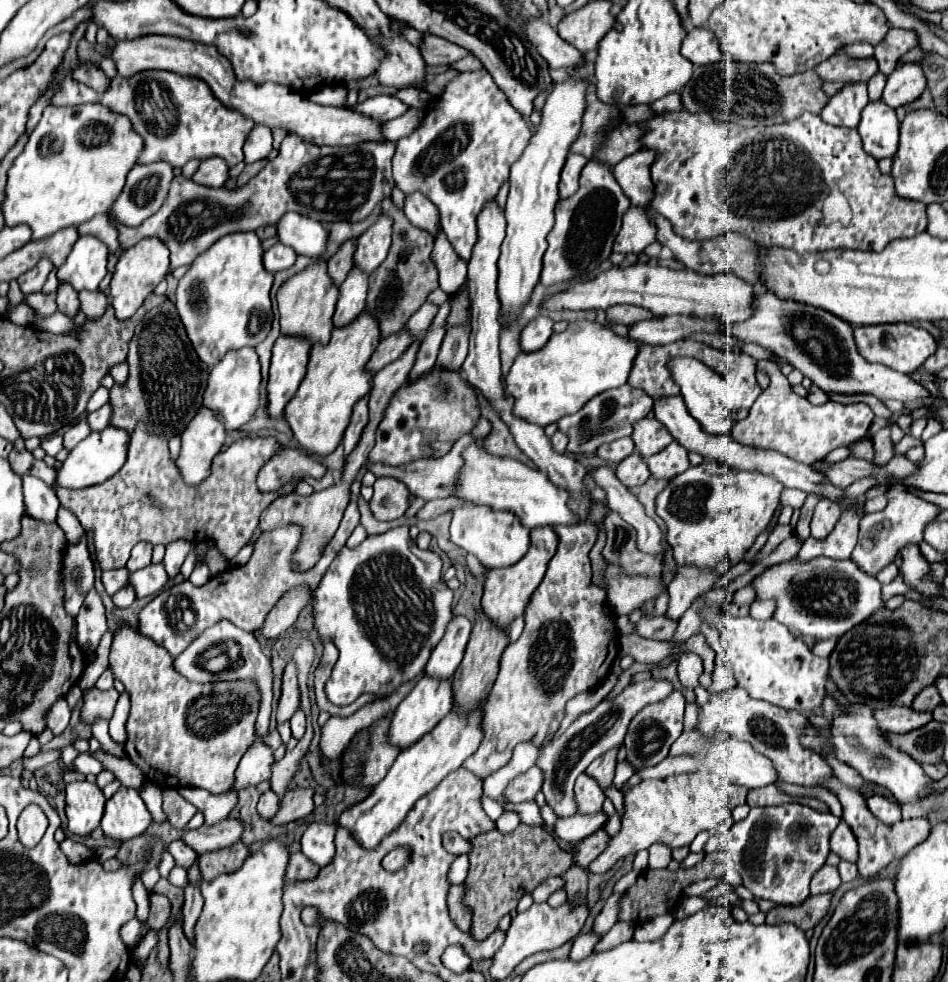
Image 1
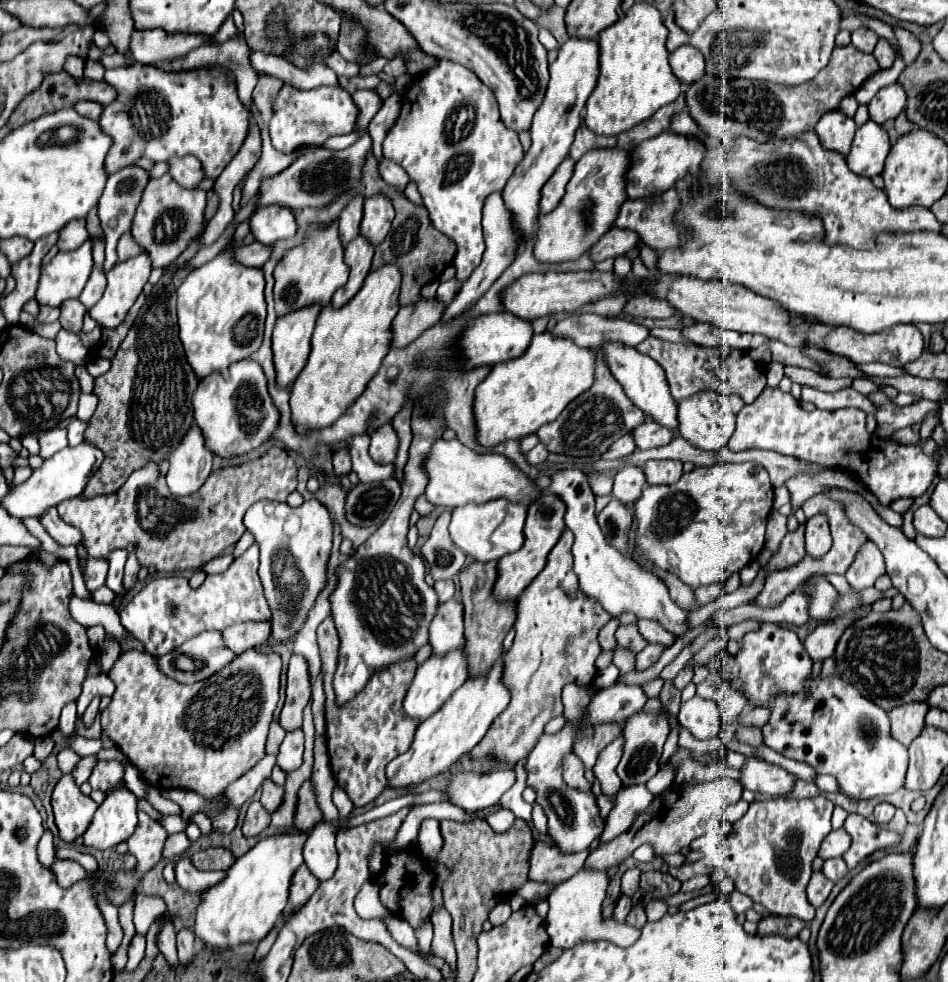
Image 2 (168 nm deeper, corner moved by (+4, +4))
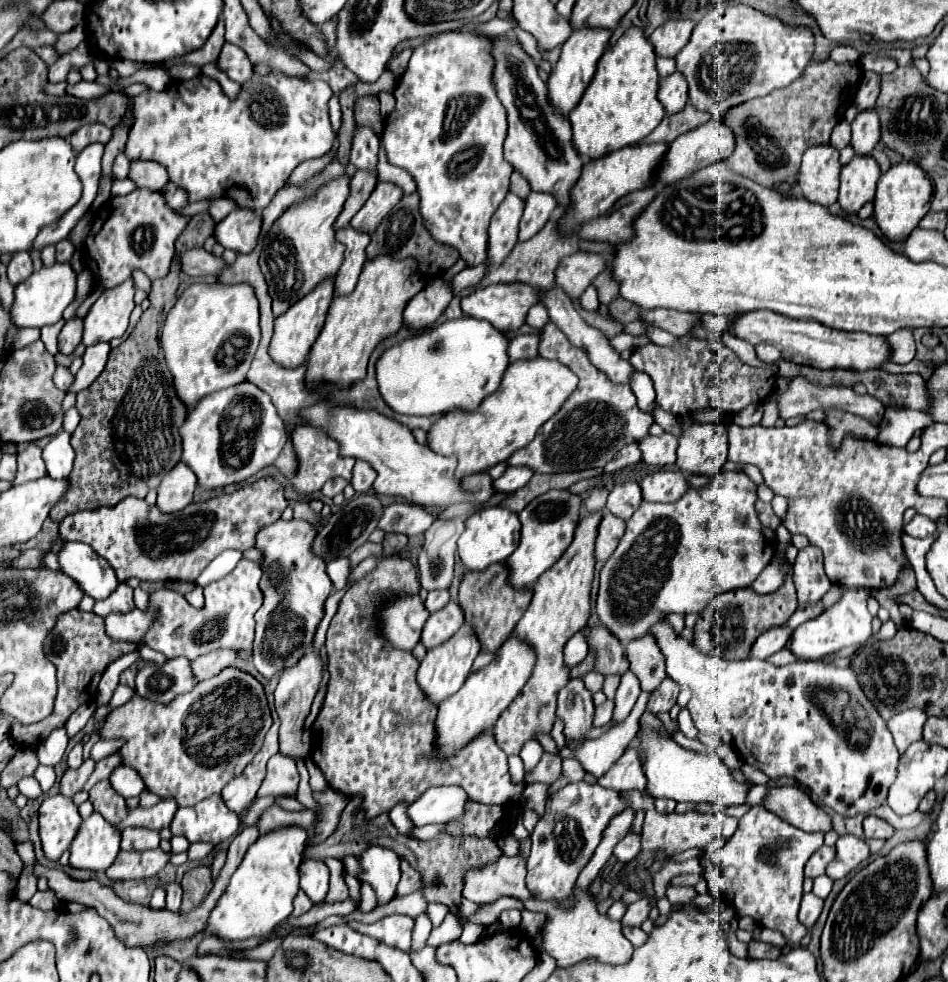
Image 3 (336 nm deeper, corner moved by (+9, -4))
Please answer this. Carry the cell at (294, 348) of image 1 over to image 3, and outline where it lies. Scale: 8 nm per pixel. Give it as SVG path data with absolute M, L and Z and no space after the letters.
M334 277L330 279L324 279L316 289L312 289L312 293L304 295L300 301L296 301L296 305L292 305L286 313L282 313L278 319L276 319L276 327L274 327L274 337L272 337L272 343L270 343L270 355L274 357L276 363L280 363L282 367L288 367L288 369L294 369L298 365L302 365L310 353L310 347L312 343L316 341L324 321L326 321L326 315L328 315L328 307L334 299L334 289L332 289L332 281Z

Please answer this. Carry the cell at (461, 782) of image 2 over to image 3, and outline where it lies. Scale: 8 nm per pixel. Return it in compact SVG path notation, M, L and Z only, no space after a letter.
M432 787L408 805L408 817L416 827L430 823L448 823L464 813L468 795L462 787Z

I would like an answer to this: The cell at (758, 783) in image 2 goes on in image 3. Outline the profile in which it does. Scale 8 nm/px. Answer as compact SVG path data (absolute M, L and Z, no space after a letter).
M800 787L770 789L764 807L768 807L768 811L776 813L786 823L804 829L808 833L828 833L832 829L828 813L814 805L808 791Z

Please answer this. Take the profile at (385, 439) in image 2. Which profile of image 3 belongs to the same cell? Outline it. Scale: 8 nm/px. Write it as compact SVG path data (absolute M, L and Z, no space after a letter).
M356 461L354 471L352 471L352 479L350 479L350 485L354 487L354 491L356 493L370 491L374 479L376 479L376 473L372 471L372 467L366 461Z

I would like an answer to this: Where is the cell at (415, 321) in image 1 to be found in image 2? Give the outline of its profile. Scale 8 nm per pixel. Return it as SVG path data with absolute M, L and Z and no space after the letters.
M451 279L451 281L447 281L447 283L441 283L441 285L439 285L435 299L437 299L437 301L441 301L441 303L445 303L445 305L449 305L449 303L451 303L451 299L455 297L455 293L457 293L457 281L455 281L455 279Z

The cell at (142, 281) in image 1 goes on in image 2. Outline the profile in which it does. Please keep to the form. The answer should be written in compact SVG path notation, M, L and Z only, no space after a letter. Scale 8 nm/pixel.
M141 251L137 257L131 257L123 263L117 263L107 273L107 289L101 301L89 309L89 315L101 325L115 329L135 303L135 297L143 291L151 275L149 253Z

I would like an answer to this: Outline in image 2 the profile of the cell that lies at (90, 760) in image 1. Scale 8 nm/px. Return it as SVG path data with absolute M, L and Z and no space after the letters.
M97 761L91 771L91 787L107 791L123 779L123 767L119 761Z

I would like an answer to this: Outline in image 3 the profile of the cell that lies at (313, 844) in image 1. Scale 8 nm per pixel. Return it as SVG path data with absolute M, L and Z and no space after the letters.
M308 859L300 865L300 889L312 903L322 903L328 893L328 867L322 861Z

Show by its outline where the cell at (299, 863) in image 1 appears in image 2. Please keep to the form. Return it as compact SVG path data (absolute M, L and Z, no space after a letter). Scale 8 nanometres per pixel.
M305 863L295 871L293 879L291 879L291 887L289 887L289 905L293 909L297 909L299 905L303 905L319 887L317 877L313 877L313 873L309 873L305 869Z

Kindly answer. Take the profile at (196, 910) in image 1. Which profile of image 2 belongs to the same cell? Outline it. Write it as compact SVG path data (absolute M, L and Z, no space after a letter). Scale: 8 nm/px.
M183 927L177 933L177 949L179 949L179 961L183 965L193 961L193 955L195 955L195 933L189 927Z

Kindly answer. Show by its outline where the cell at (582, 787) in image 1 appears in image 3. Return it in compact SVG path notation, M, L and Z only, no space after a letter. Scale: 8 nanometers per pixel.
M544 753L544 757L532 769L532 773L526 771L524 783L526 785L530 785L530 783L546 783L546 785L552 785L560 777L560 771L562 771L562 757Z

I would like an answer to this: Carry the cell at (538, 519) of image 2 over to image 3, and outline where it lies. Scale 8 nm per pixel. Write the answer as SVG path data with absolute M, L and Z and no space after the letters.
M548 491L534 501L530 501L524 511L520 513L522 523L522 539L518 549L508 557L510 567L510 581L516 587L532 587L532 583L550 569L560 555L564 555L566 547L572 543L574 529L580 521L580 505L582 497L570 491Z

